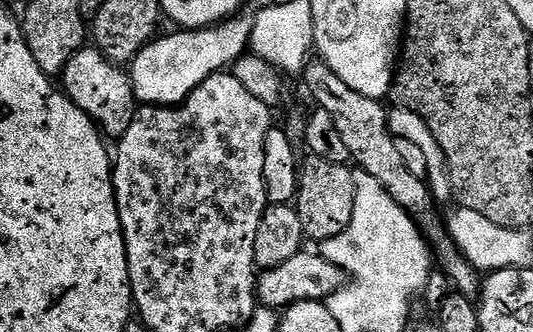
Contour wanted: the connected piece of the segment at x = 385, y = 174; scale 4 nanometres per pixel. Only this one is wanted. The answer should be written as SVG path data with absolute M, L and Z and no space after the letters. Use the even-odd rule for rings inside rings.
M308 62L301 78L311 86L311 91L319 102L316 104L322 111L329 113L329 117L333 117L333 122L336 123L349 149L354 166L369 173L369 177L381 181L389 197L393 197L393 201L397 201L397 205L401 205L401 209L405 209L405 213L411 215L422 231L423 238L427 240L438 266L451 278L452 288L456 292L460 291L471 301L478 300L481 272L464 257L459 246L452 239L444 216L439 216L439 211L435 208L437 200L427 186L427 180L417 177L409 170L409 165L405 165L405 157L401 157L401 152L397 149L399 140L392 135L387 124L388 108L380 100L365 97L357 93L357 89L349 89L349 85L345 85L345 81L341 81L341 77L337 77L337 73L333 73L333 69L329 69L329 65L325 62Z

